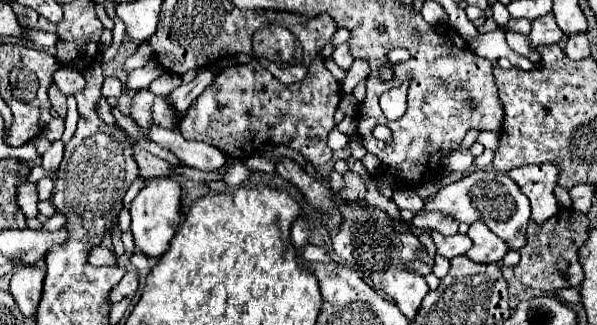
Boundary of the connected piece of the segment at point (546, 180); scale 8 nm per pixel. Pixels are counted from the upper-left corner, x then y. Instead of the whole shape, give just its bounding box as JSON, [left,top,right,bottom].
[508,161,558,223]

